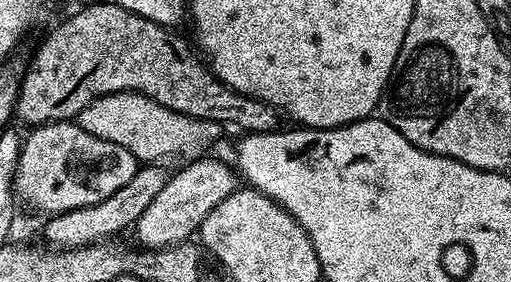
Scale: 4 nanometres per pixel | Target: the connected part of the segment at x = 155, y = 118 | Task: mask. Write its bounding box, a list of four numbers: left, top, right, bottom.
[78,90,222,164]

